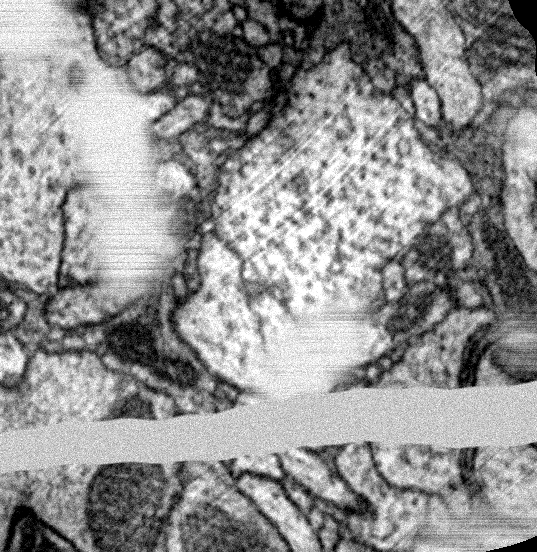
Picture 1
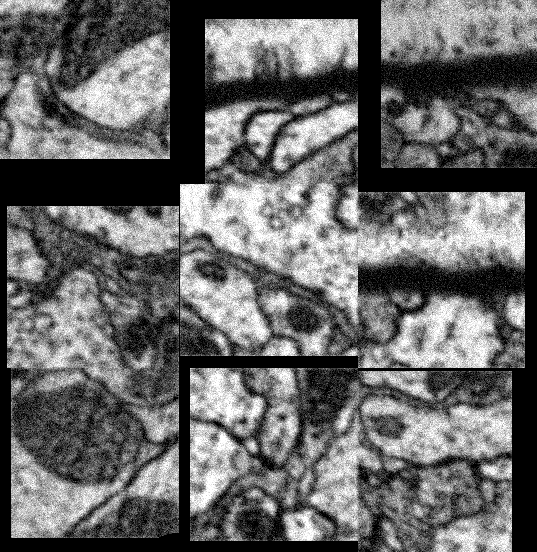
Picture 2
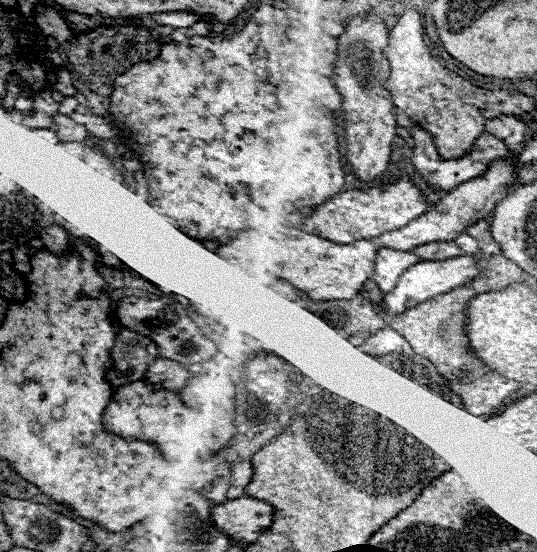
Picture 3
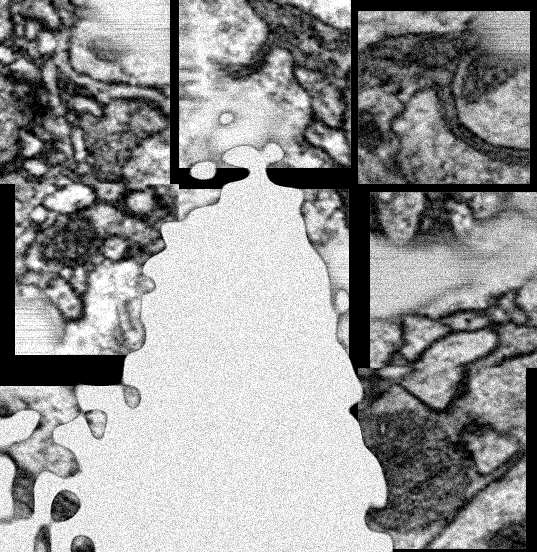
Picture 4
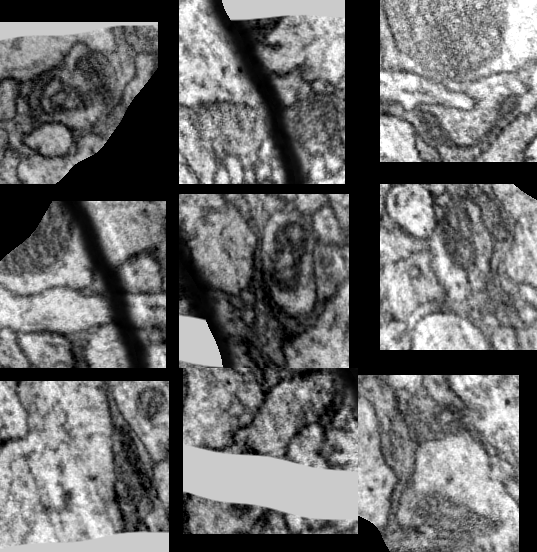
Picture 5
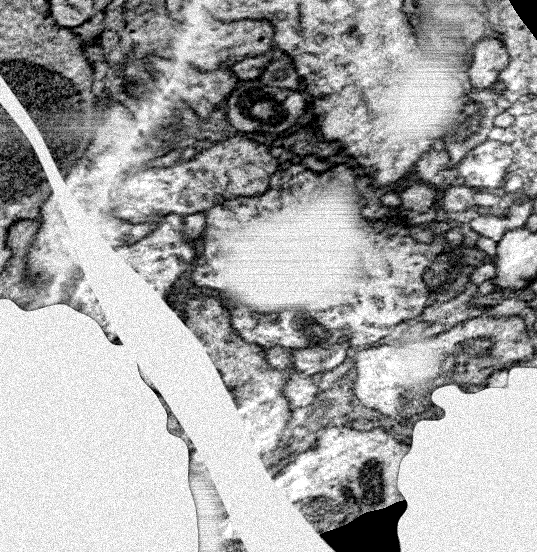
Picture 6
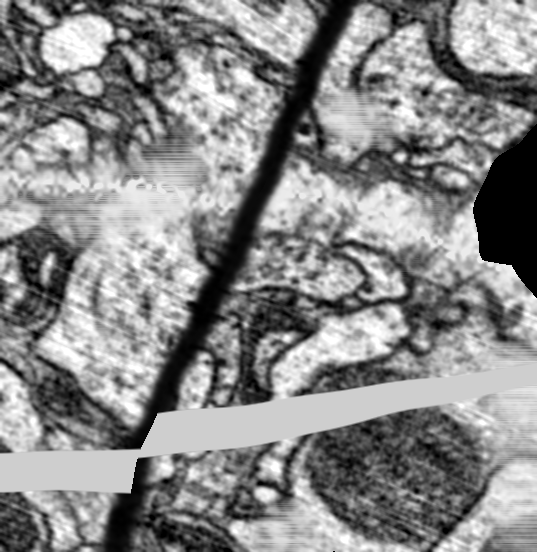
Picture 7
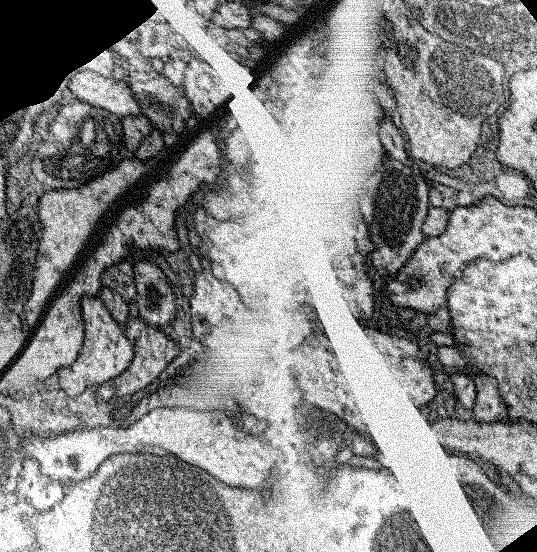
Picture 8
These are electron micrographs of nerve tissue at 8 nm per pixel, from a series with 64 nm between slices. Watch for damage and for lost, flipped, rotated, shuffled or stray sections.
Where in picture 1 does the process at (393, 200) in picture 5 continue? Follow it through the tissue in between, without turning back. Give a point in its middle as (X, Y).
(5, 362)

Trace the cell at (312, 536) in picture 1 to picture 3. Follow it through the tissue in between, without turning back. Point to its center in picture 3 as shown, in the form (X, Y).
(426, 280)

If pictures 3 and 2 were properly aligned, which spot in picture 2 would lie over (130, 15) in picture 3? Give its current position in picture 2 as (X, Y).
(448, 464)

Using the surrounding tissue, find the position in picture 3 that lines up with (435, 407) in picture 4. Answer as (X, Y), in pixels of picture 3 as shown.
(426, 347)

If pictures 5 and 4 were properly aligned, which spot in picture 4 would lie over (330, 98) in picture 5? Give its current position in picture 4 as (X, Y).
(77, 257)

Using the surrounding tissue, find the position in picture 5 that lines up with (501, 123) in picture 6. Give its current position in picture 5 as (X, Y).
(333, 166)

